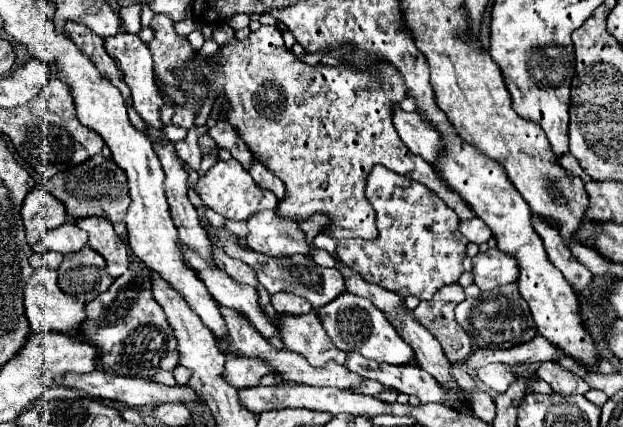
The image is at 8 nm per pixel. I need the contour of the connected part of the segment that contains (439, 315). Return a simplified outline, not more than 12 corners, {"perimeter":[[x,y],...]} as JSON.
{"perimeter":[[459,283],[445,285],[413,311],[433,333],[451,363],[473,353],[471,337],[457,325],[465,299]]}

